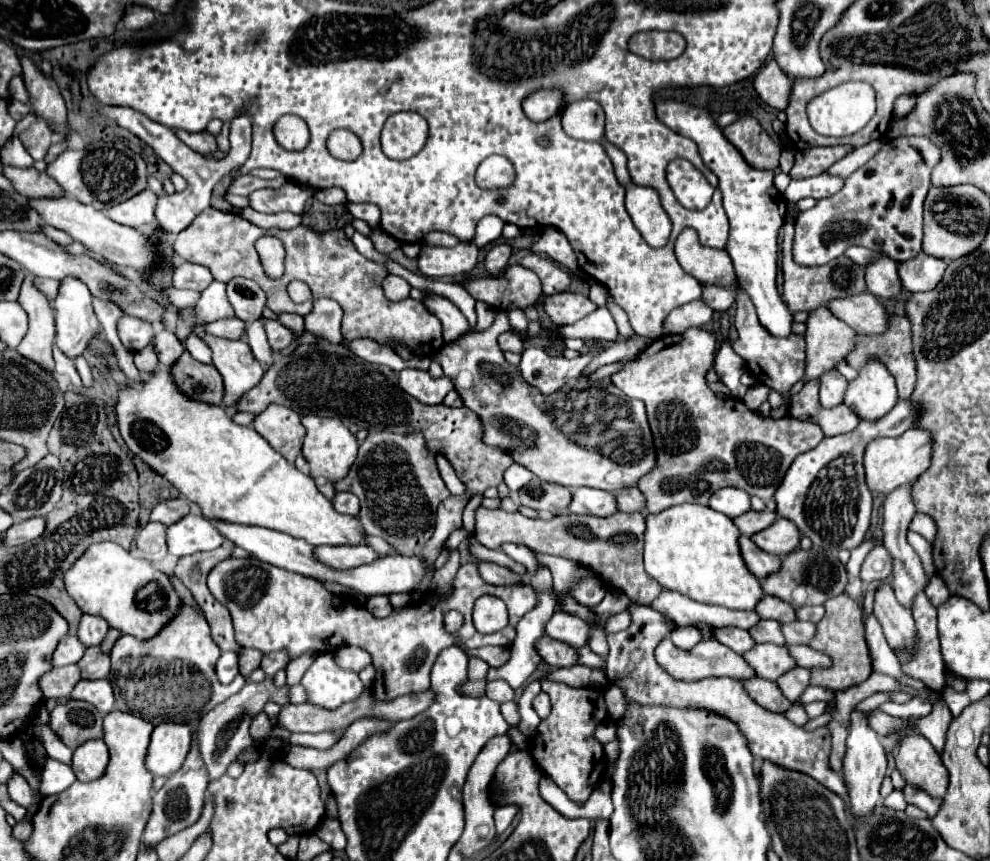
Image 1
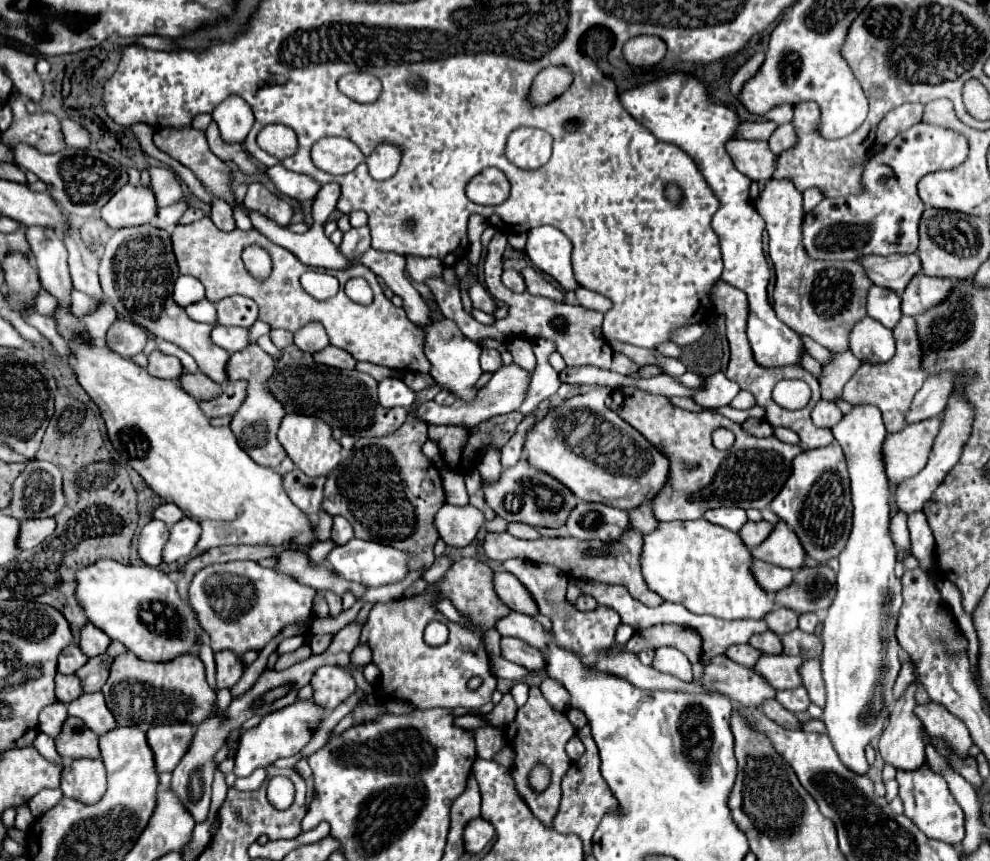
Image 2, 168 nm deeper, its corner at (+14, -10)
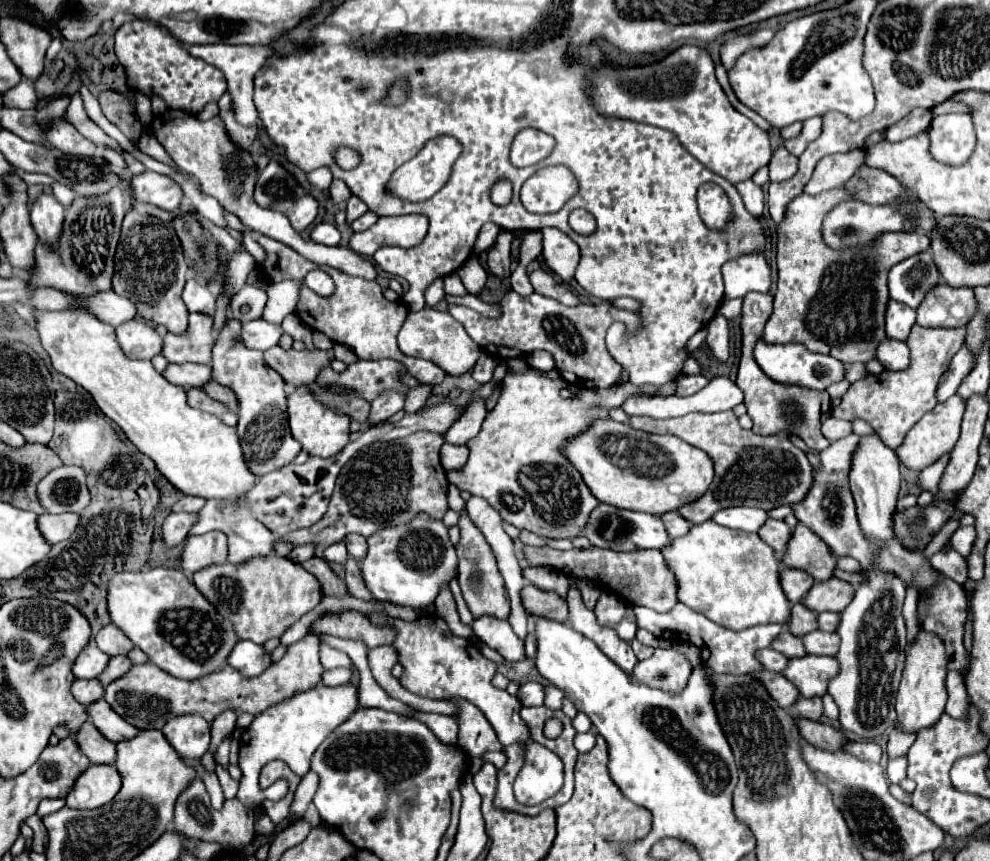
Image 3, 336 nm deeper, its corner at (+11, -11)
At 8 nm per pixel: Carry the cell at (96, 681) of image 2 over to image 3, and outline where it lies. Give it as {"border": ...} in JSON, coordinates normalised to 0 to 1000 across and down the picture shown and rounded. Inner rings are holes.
{"border":[[[115,762],[115,764],[111,767],[109,776],[101,783],[101,787],[99,787],[99,790],[103,792],[103,797],[109,797],[113,790],[117,790],[117,787],[125,785],[131,776],[133,776],[133,769],[131,769],[131,764],[129,764],[129,762]]]}

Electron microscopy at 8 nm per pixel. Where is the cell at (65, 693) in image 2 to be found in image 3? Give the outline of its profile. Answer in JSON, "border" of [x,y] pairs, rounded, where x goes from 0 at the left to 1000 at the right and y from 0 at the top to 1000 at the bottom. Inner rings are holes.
{"border":[[[75,790],[73,806],[83,818],[93,818],[105,808],[105,797],[99,790]]]}

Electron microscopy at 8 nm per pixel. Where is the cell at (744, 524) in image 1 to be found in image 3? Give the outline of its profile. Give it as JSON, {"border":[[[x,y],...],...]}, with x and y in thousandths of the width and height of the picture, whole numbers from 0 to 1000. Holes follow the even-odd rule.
{"border":[[[776,604],[770,613],[768,613],[768,625],[772,625],[774,632],[778,632],[782,636],[782,641],[790,648],[790,643],[794,641],[794,632],[800,623],[800,613],[792,606],[792,604]]]}

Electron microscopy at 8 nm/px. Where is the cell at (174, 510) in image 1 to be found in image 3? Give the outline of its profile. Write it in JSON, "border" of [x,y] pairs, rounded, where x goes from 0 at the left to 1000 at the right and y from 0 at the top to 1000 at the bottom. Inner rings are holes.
{"border":[[[186,576],[182,583],[178,583],[174,588],[174,595],[200,595],[206,588],[206,578],[198,578],[198,576]]]}

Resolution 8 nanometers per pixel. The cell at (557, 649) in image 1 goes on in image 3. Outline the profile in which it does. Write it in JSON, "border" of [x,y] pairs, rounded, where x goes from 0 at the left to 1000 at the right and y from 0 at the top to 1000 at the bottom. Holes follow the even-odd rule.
{"border":[[[485,715],[477,722],[479,736],[511,767],[529,767],[529,746],[517,734],[511,720],[499,715]]]}

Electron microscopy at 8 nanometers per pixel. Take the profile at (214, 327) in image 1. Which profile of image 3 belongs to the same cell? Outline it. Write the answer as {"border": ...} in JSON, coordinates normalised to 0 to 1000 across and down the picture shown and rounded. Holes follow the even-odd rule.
{"border":[[[261,369],[261,372],[253,372],[246,376],[242,393],[251,404],[271,407],[281,400],[285,388],[287,383],[283,376],[275,376],[275,374],[269,374],[267,369]]]}

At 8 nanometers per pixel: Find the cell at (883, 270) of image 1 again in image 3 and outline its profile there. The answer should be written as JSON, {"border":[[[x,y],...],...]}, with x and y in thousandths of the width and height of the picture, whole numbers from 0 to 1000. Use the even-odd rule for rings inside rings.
{"border":[[[905,348],[897,351],[897,360],[895,360],[895,388],[897,388],[897,393],[913,397],[923,376],[925,376],[925,362],[921,358],[917,358]]]}

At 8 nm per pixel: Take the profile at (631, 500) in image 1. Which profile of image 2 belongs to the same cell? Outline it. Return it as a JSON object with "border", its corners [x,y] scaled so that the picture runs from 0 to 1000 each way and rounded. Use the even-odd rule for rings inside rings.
{"border":[[[649,584],[647,589],[641,589],[639,593],[633,596],[635,598],[635,610],[647,619],[654,619],[654,617],[660,617],[664,612],[664,605],[658,596],[658,589],[656,584]]]}

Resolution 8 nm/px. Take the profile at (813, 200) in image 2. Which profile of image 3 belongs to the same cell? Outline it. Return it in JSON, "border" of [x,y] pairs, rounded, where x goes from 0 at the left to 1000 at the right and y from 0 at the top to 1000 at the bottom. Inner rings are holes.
{"border":[[[871,172],[855,177],[855,179],[832,181],[824,190],[824,197],[822,197],[818,211],[812,216],[812,223],[814,225],[828,225],[830,221],[855,214],[865,202],[865,197],[873,190],[873,181],[875,179]]]}

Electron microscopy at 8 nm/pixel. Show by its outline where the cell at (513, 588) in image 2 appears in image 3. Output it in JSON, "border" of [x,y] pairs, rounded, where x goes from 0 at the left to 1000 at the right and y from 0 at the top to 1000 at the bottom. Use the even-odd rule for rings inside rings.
{"border":[[[531,681],[527,685],[527,699],[531,711],[539,715],[549,715],[562,722],[572,722],[574,720],[574,702],[572,695],[564,692],[562,688],[552,688],[541,681]]]}

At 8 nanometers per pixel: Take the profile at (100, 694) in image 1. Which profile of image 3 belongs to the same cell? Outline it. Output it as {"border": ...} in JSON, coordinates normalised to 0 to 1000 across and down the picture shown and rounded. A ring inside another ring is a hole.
{"border":[[[99,813],[95,818],[89,820],[91,827],[91,836],[93,841],[113,862],[123,862],[123,859],[133,859],[135,855],[139,855],[139,846],[129,841],[125,834],[121,834],[107,813]]]}

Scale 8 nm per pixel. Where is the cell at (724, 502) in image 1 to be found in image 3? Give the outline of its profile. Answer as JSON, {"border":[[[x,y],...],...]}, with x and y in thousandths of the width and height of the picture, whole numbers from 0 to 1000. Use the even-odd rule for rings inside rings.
{"border":[[[743,588],[743,590],[731,590],[721,597],[719,602],[723,609],[752,616],[752,618],[766,618],[772,606],[776,604],[776,595],[770,590],[756,590],[756,588]]]}

